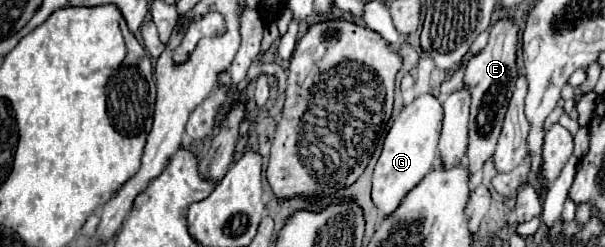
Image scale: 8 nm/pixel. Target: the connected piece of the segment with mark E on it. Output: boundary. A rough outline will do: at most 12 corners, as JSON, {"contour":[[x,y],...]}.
{"contour":[[511,17],[469,61],[471,175],[493,155],[519,77]]}

